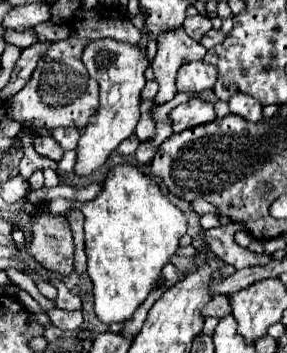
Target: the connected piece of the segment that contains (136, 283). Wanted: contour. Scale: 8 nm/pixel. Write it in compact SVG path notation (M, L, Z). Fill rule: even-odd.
M116 166L106 178L102 192L92 200L80 204L84 214L84 234L86 234L86 256L88 256L88 276L94 284L94 314L106 326L126 324L132 320L134 312L142 306L150 292L164 288L162 268L176 256L178 240L186 234L186 216L176 208L144 172L132 166Z

